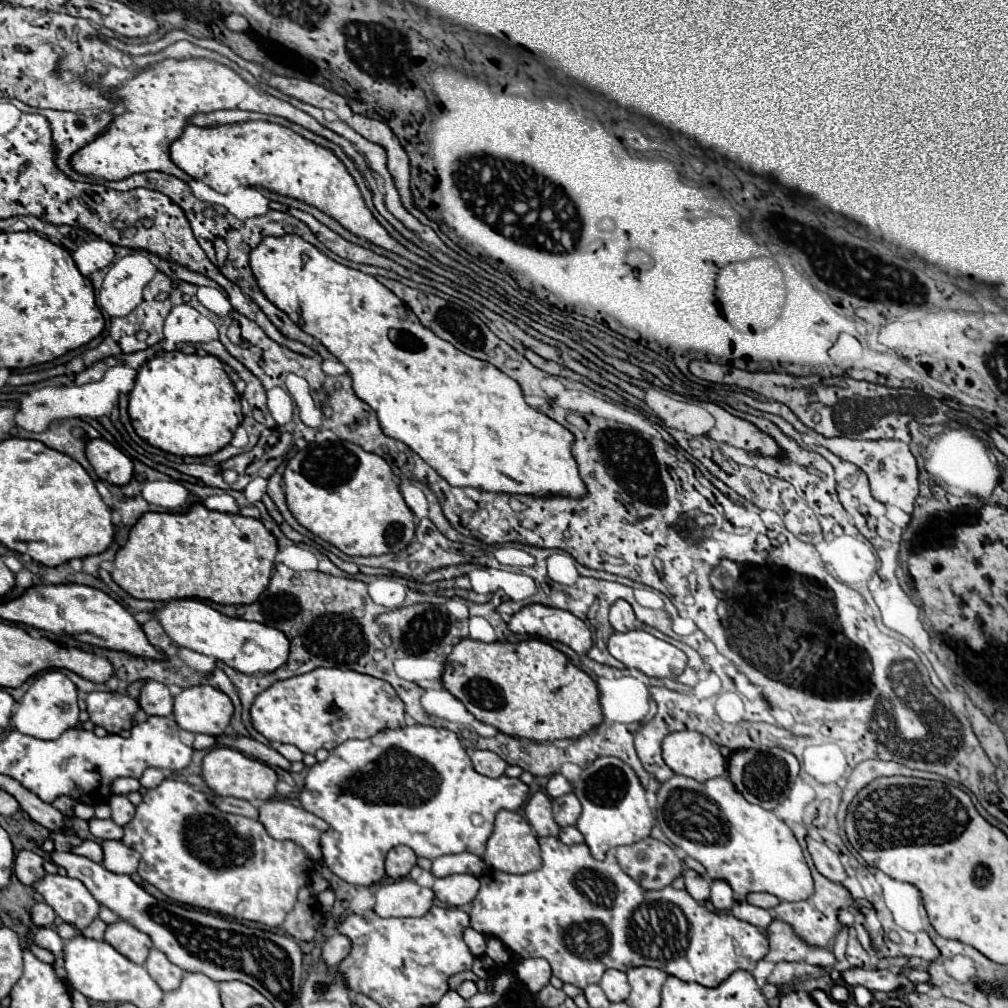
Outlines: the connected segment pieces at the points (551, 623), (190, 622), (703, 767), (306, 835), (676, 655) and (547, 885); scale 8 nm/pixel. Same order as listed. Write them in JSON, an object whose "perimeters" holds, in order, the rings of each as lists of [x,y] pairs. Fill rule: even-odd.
{"perimeters":[[[[526,605],[508,621],[508,629],[518,635],[534,635],[546,641],[560,641],[578,655],[592,647],[592,631],[570,611],[548,605]]],[[[198,599],[168,601],[166,607],[154,611],[154,617],[162,623],[164,631],[178,647],[186,647],[196,653],[216,657],[228,667],[248,675],[274,673],[276,669],[286,665],[286,659],[290,655],[290,639],[286,639],[282,631],[274,627],[266,627],[262,623],[226,617],[216,609],[212,609],[208,603]]],[[[696,731],[668,735],[662,743],[662,757],[674,773],[696,779],[698,783],[726,777],[726,759],[706,735]]],[[[264,801],[258,807],[258,821],[274,839],[290,839],[308,851],[312,859],[322,859],[318,837],[328,825],[316,815],[294,807],[288,801]]],[[[642,629],[612,633],[608,651],[628,669],[638,669],[650,677],[678,677],[686,667],[686,655],[668,641],[662,641]]],[[[538,837],[542,851],[542,867],[530,873],[514,875],[488,869],[480,877],[480,891],[472,901],[470,927],[482,935],[496,937],[516,957],[542,957],[550,963],[552,973],[578,989],[598,983],[606,969],[628,971],[630,967],[658,967],[682,981],[694,981],[704,987],[718,987],[734,971],[752,971],[754,965],[768,953],[768,939],[762,929],[736,919],[730,911],[712,913],[696,903],[686,889],[664,887],[660,891],[644,891],[618,865],[612,851],[604,861],[596,861],[590,849],[580,845],[564,845],[558,837]],[[590,925],[590,939],[576,939],[580,929]]]]}

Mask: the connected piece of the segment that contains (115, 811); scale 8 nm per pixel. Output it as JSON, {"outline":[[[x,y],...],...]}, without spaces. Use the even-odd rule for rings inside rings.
{"outline":[[[114,795],[110,799],[110,807],[112,807],[112,821],[118,825],[126,825],[136,811],[136,807],[124,795]]]}

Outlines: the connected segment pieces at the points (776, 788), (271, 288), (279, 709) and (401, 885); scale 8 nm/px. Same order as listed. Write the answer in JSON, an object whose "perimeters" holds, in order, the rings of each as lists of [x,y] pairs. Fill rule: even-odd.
{"perimeters":[[[[756,749],[734,751],[728,761],[728,777],[734,783],[734,787],[746,797],[746,801],[760,805],[764,809],[776,809],[780,799],[786,797],[790,789],[788,763],[784,757],[776,755],[774,749],[770,751],[756,751]]],[[[298,235],[262,239],[262,243],[250,251],[250,267],[264,297],[284,311],[302,331],[316,337],[348,369],[356,397],[376,411],[384,435],[406,443],[450,485],[512,495],[558,493],[582,497],[586,493],[570,453],[574,435],[548,415],[530,407],[518,383],[492,363],[474,359],[436,337],[418,321],[410,307],[376,277],[330,259]],[[390,329],[400,331],[400,341],[388,337]]],[[[318,667],[306,675],[276,681],[250,707],[254,729],[268,741],[296,745],[302,753],[334,749],[348,739],[366,739],[380,729],[404,727],[404,703],[384,679],[348,669]]],[[[402,879],[402,881],[396,881],[396,883],[382,885],[378,889],[374,911],[380,917],[422,917],[422,915],[426,915],[430,911],[432,905],[434,905],[434,891],[432,889],[420,887],[412,879]]]]}

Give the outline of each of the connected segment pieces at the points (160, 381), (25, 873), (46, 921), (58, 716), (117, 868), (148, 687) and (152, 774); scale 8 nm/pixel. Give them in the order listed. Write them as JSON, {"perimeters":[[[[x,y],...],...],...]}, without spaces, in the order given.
{"perimeters":[[[[182,351],[162,353],[154,359],[146,361],[136,377],[134,389],[130,391],[128,413],[132,419],[134,431],[146,439],[150,445],[172,453],[172,455],[190,455],[190,457],[206,457],[222,447],[226,447],[234,435],[234,429],[242,423],[242,405],[240,395],[234,389],[228,373],[224,371],[224,363],[214,355],[186,355]]],[[[20,851],[14,859],[14,873],[24,885],[32,885],[40,877],[44,877],[42,869],[42,857],[34,851]]],[[[36,903],[30,911],[30,917],[32,917],[32,923],[36,927],[52,927],[54,925],[54,919],[56,919],[56,913],[50,905],[46,903]]],[[[58,669],[54,671],[46,671],[42,673],[32,687],[24,693],[22,701],[18,703],[16,711],[14,711],[14,727],[24,733],[24,735],[32,735],[36,739],[58,739],[66,729],[76,727],[78,723],[78,703],[76,703],[76,685]]],[[[102,841],[102,851],[104,851],[102,865],[108,871],[122,873],[122,875],[136,873],[138,863],[140,863],[138,851],[126,847],[122,841]]],[[[144,681],[138,697],[140,707],[148,715],[170,715],[172,713],[172,695],[164,683]]],[[[156,767],[146,769],[144,775],[140,777],[140,785],[146,787],[146,789],[154,789],[154,787],[158,787],[162,781],[164,781],[164,771],[162,771],[162,769],[156,769]]]]}

